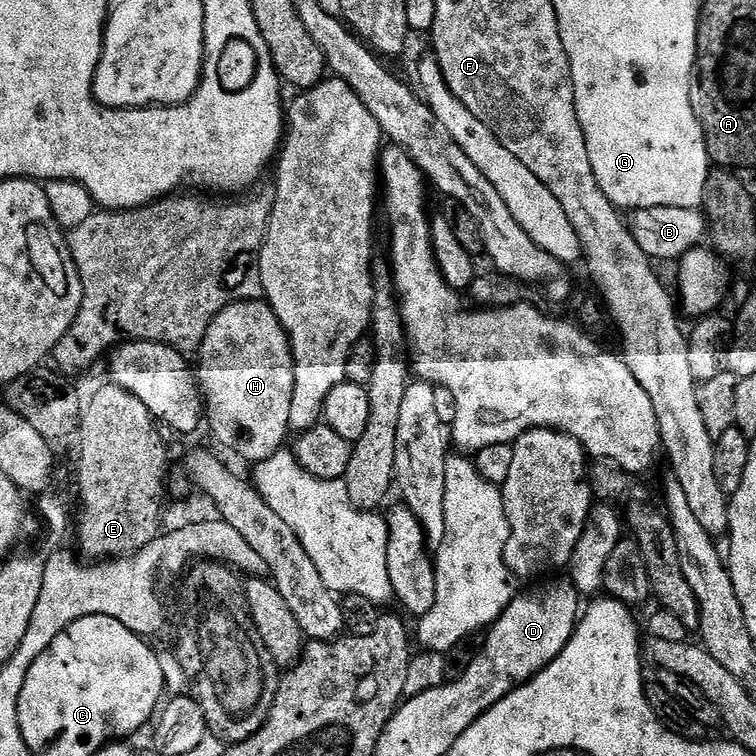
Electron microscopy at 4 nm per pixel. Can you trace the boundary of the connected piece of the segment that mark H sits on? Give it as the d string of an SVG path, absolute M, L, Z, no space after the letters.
M252 299L252 300L239 300L237 304L231 304L230 306L226 306L223 310L218 313L213 320L210 322L210 326L206 330L206 334L204 335L203 342L200 343L200 350L198 353L198 359L200 359L200 372L198 368L198 388L199 391L202 393L202 404L203 407L206 409L208 407L208 420L206 416L206 424L209 424L212 427L212 432L214 435L217 436L220 440L228 440L228 444L230 447L233 448L234 451L237 452L238 455L241 456L244 460L252 460L251 462L259 462L261 460L266 460L270 458L274 453L281 451L285 447L284 439L290 436L290 431L288 429L288 423L290 422L290 406L291 406L291 398L295 392L295 370L296 365L293 363L292 359L292 345L290 345L288 341L288 334L285 332L284 327L280 325L280 320L274 314L274 310L267 304L263 299Z

